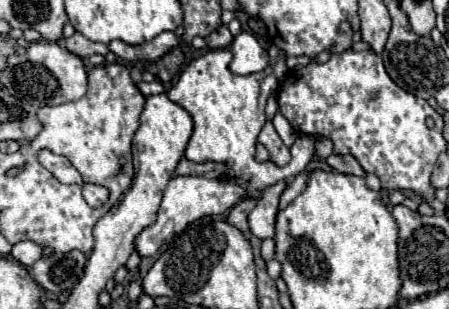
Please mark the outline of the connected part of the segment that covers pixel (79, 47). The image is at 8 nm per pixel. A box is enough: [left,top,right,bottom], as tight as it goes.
[67,32,109,58]

